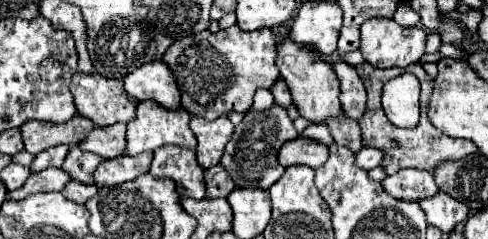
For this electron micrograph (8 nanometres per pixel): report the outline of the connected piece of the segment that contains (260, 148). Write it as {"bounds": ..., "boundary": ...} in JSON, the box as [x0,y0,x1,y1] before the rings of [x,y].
{"bounds":[220,104,298,190],"boundary":[[[274,104],[268,112],[250,110],[246,112],[244,120],[234,128],[234,136],[226,144],[226,152],[220,164],[228,170],[236,186],[268,190],[284,174],[284,166],[280,166],[276,160],[280,146],[288,140],[294,140],[296,136],[298,132],[294,128],[294,122],[290,120],[288,112],[282,106]]]}

